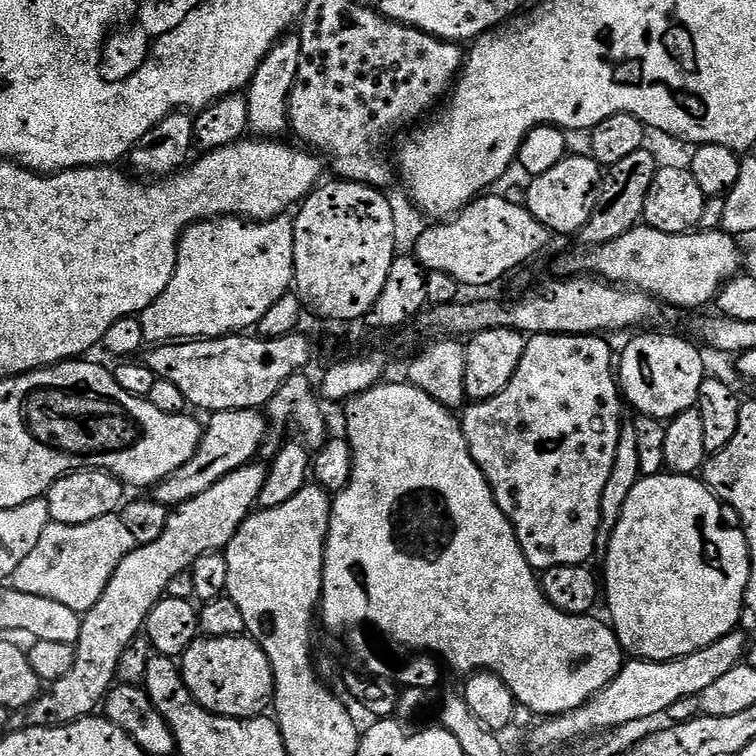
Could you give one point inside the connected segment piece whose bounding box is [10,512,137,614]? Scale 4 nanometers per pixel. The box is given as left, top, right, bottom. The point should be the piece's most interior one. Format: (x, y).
(73, 565)

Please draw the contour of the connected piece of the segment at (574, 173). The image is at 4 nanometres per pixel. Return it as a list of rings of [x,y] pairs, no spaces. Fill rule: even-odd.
[[[568,154],[558,162],[558,166],[550,166],[550,170],[541,176],[531,177],[530,183],[532,185],[528,188],[528,200],[526,199],[528,212],[534,214],[534,218],[538,218],[538,222],[546,226],[549,233],[561,232],[564,236],[571,232],[572,235],[578,234],[594,214],[602,183],[602,168],[591,155]]]

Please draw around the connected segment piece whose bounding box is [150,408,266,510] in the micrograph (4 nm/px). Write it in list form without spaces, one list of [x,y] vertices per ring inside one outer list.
[[[254,408],[226,410],[211,413],[207,420],[194,458],[190,458],[186,466],[178,466],[174,474],[151,489],[151,499],[162,502],[169,510],[177,508],[182,502],[190,502],[190,498],[198,498],[202,490],[210,490],[210,486],[226,478],[226,474],[253,463],[259,457],[256,455],[259,454],[260,447],[266,443],[266,416],[263,411]]]

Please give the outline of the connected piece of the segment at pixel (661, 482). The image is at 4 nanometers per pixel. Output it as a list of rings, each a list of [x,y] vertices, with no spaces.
[[[661,474],[646,476],[640,479],[630,490],[630,498],[626,498],[626,506],[622,506],[622,518],[618,518],[618,526],[614,526],[614,534],[610,538],[610,546],[603,553],[604,576],[602,572],[602,596],[608,599],[608,612],[612,615],[610,627],[620,639],[620,646],[629,657],[637,660],[678,660],[681,656],[689,656],[722,638],[726,634],[737,631],[740,624],[740,611],[744,609],[744,595],[750,574],[748,560],[748,539],[744,536],[744,529],[740,526],[731,528],[724,521],[726,508],[717,500],[716,493],[704,483],[703,479],[695,475],[677,476],[675,474]]]

